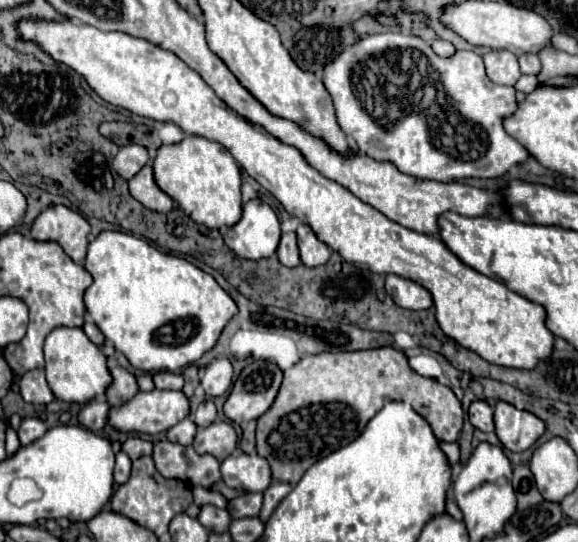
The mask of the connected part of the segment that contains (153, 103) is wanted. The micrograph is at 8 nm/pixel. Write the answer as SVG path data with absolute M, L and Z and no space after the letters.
M24 19L18 29L24 39L36 41L52 59L78 71L104 101L146 119L172 121L190 135L202 135L222 143L252 179L268 189L290 215L310 225L316 237L338 251L348 263L382 275L396 273L426 287L434 297L434 307L438 305L440 329L462 347L494 365L514 369L534 369L552 355L554 335L546 327L546 311L542 305L528 301L510 291L504 283L464 265L442 239L388 219L346 187L324 177L306 161L300 149L280 143L264 127L232 111L216 97L204 79L174 53L120 31L104 33L92 25L76 25L70 19Z

